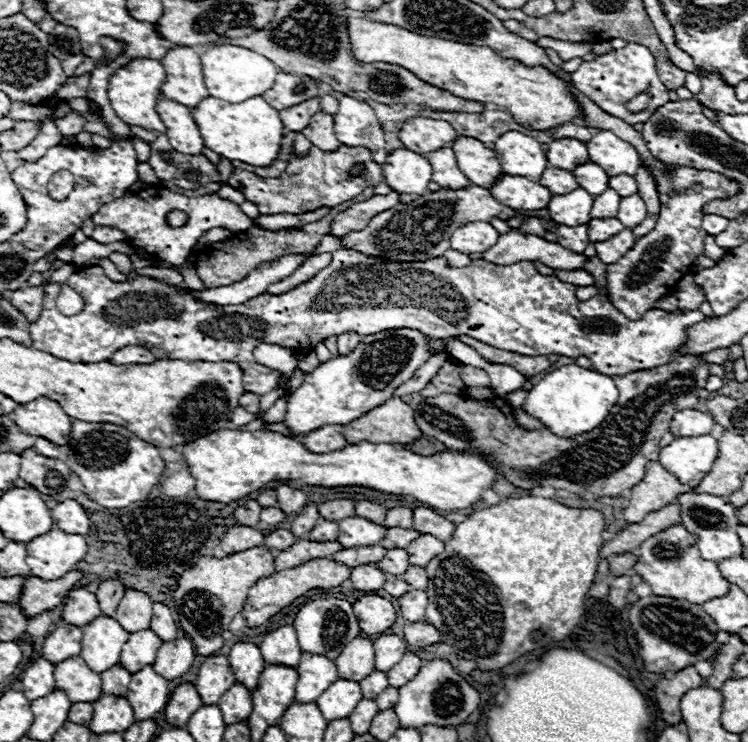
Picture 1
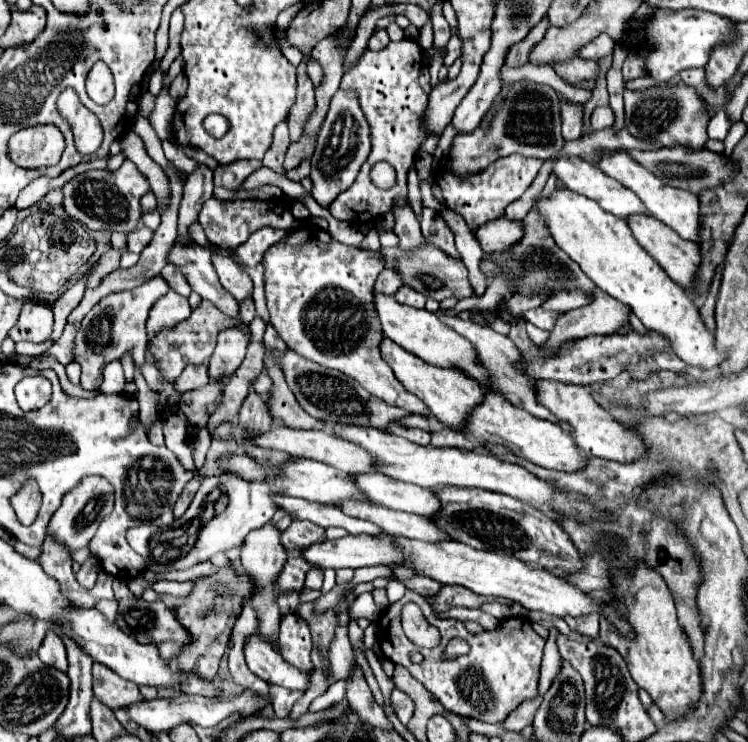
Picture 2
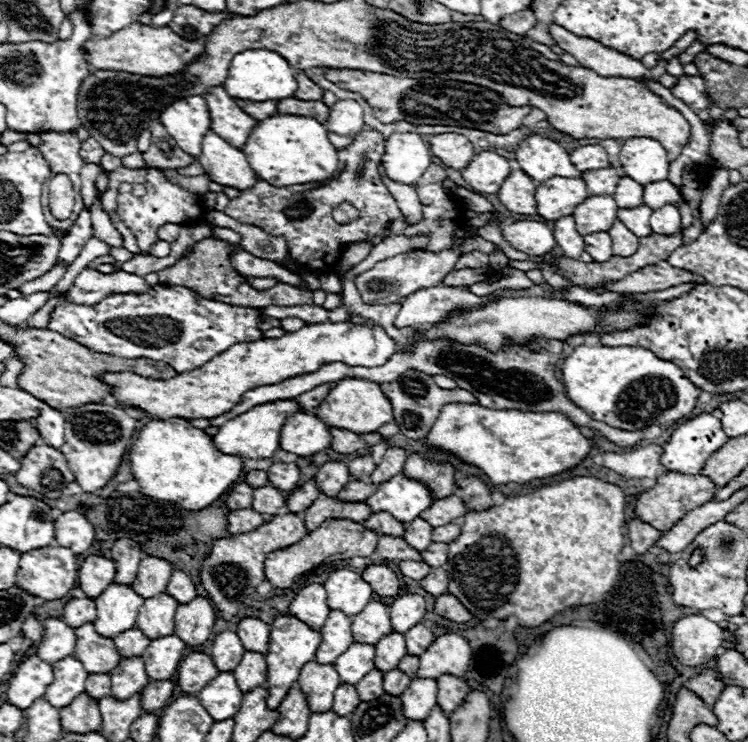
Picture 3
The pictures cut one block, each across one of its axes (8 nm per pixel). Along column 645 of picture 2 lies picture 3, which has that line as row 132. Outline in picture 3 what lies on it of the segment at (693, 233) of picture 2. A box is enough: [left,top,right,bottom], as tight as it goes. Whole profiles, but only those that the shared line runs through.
[158,96,210,154]

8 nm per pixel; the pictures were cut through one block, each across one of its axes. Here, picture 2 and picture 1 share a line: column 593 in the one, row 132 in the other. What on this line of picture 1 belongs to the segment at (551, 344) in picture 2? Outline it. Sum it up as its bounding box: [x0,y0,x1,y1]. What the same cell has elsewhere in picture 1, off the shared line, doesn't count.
[302,112,340,150]

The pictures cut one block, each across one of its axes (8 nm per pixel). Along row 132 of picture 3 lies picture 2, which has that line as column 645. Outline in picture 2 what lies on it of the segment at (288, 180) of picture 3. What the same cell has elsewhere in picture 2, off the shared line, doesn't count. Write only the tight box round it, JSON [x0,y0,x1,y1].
[538,190,726,370]

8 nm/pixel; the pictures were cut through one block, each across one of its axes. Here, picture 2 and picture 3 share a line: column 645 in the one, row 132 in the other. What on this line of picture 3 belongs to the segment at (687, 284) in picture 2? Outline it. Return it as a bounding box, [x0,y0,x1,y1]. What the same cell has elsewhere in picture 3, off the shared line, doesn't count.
[204,86,256,148]

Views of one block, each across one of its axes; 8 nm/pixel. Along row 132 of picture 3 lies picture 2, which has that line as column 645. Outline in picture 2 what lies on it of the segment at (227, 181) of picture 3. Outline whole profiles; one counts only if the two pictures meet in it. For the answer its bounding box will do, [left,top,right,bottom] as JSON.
[554,156,648,220]

